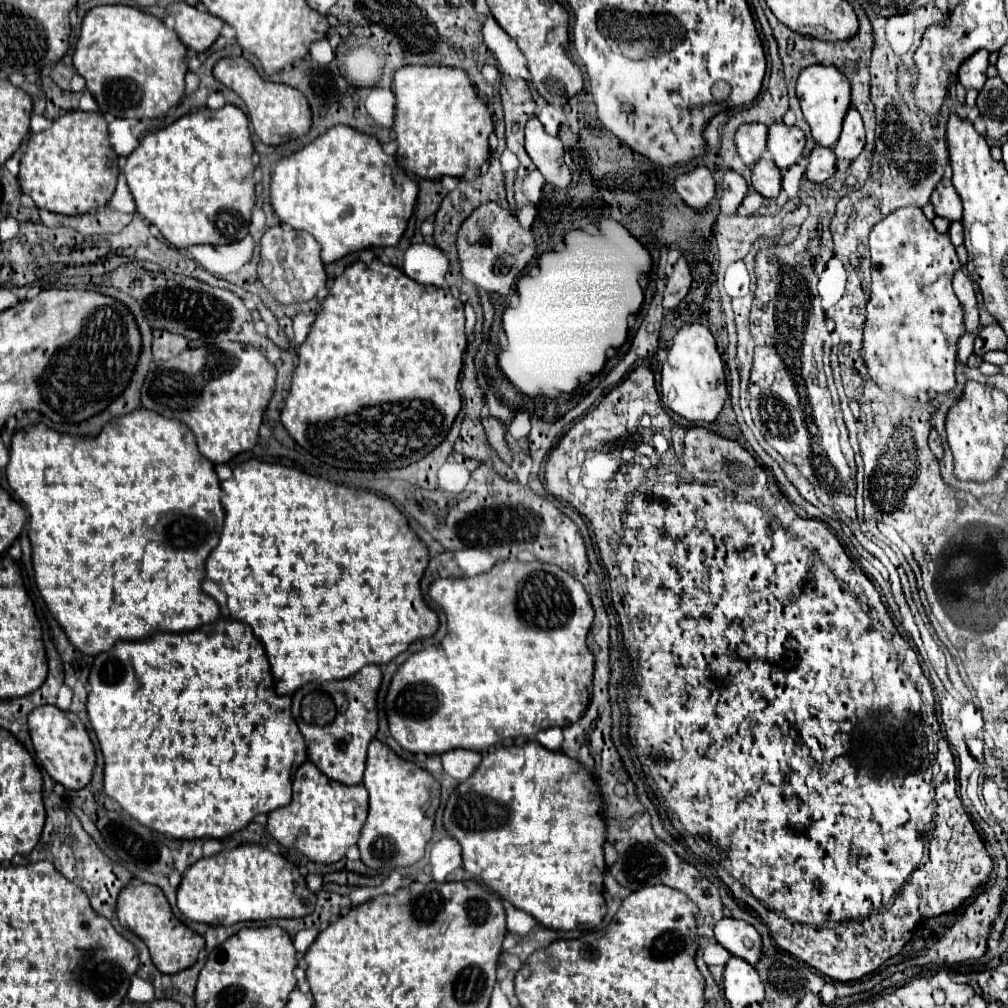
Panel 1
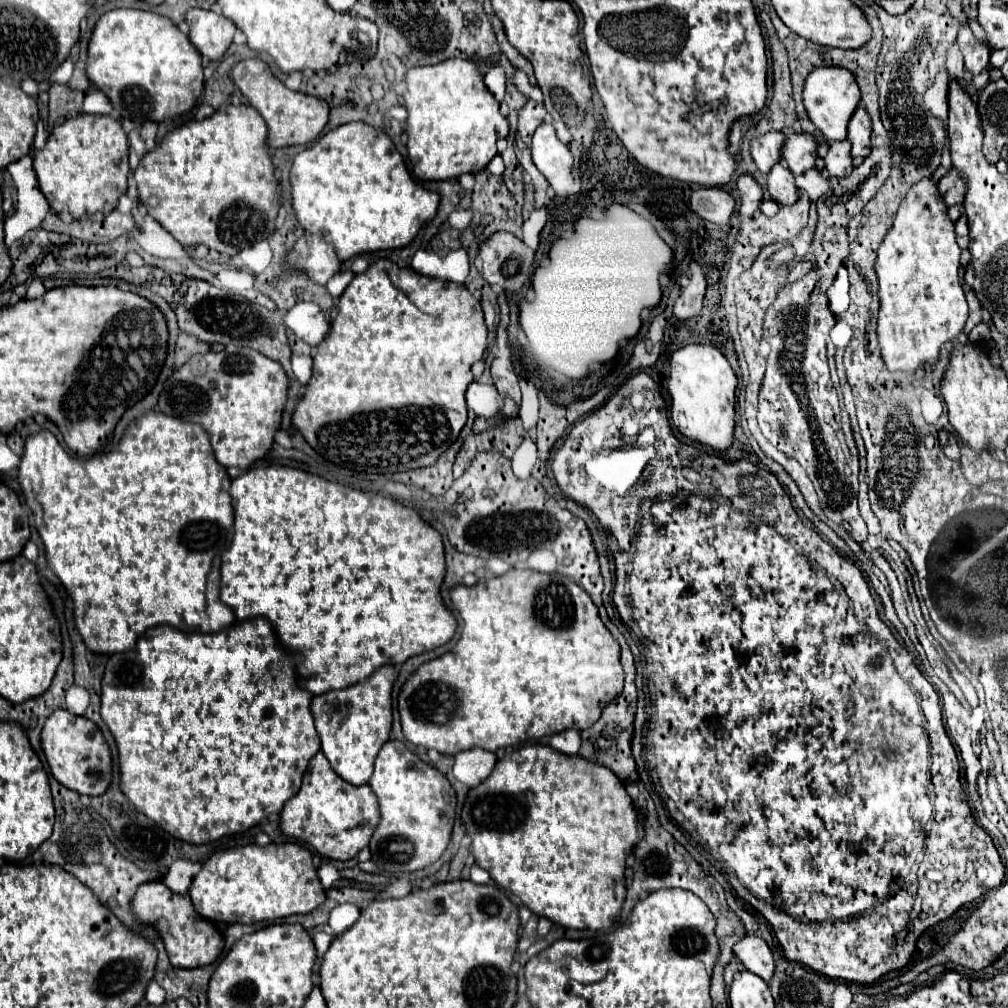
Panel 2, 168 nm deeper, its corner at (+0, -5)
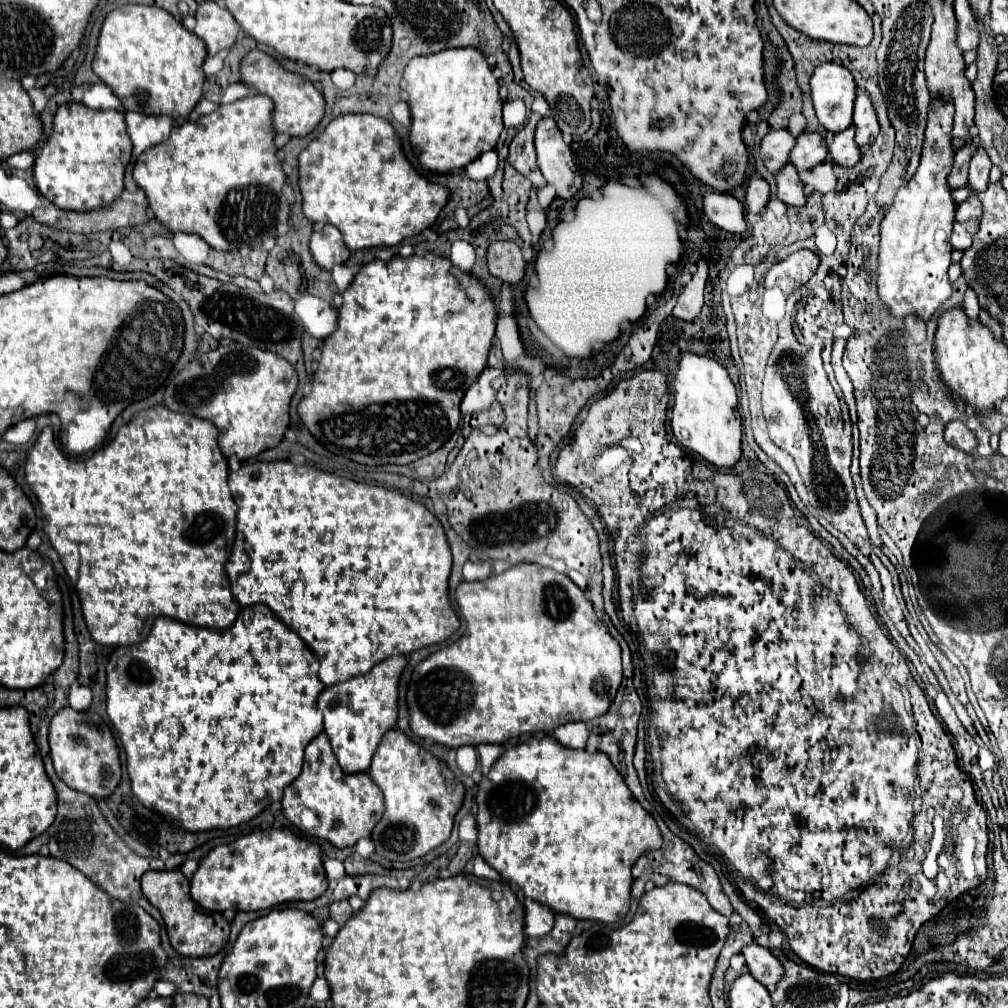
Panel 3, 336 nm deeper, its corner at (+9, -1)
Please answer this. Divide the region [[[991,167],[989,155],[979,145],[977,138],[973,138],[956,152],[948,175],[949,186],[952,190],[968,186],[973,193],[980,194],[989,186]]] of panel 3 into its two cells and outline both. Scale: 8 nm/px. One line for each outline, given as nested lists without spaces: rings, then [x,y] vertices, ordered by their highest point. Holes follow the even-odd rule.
[[[973,138],[971,142],[958,149],[954,157],[954,165],[948,175],[949,186],[952,190],[968,186],[968,173],[971,158],[976,155],[979,142]]]
[[[978,146],[976,155],[971,158],[970,168],[968,173],[968,188],[973,193],[980,194],[989,186],[989,171],[991,171],[991,160],[989,155],[983,150],[983,146]]]

